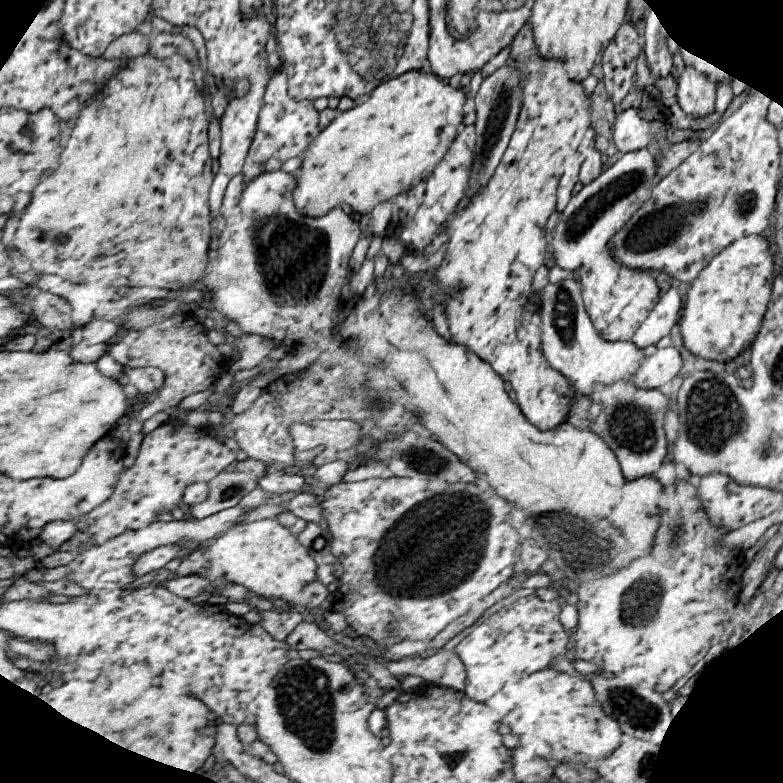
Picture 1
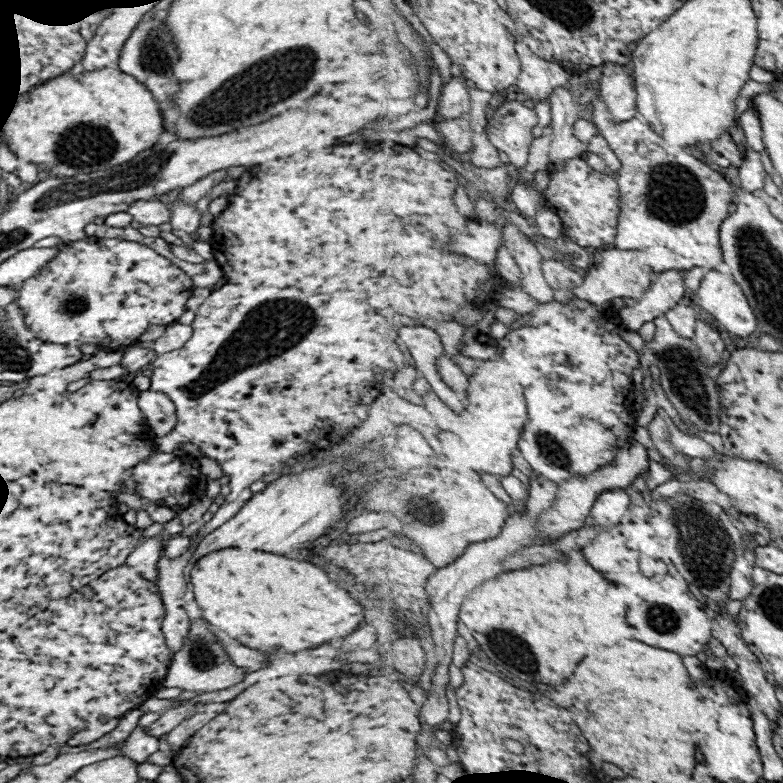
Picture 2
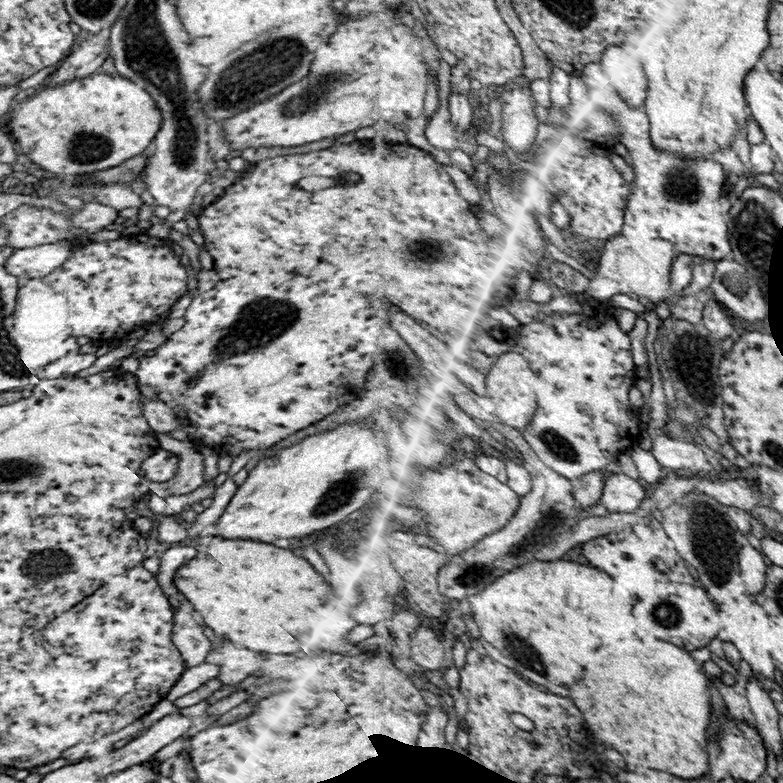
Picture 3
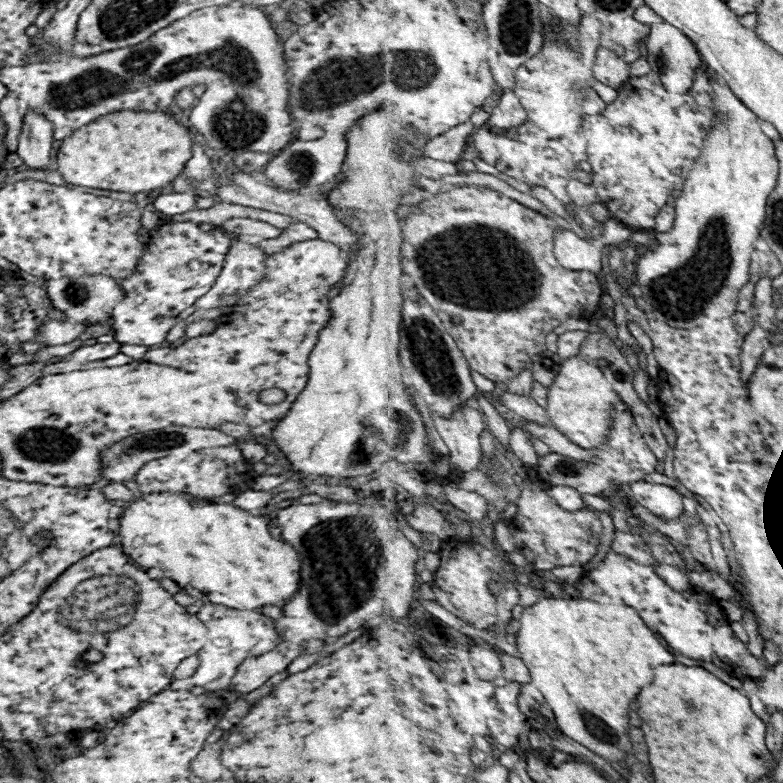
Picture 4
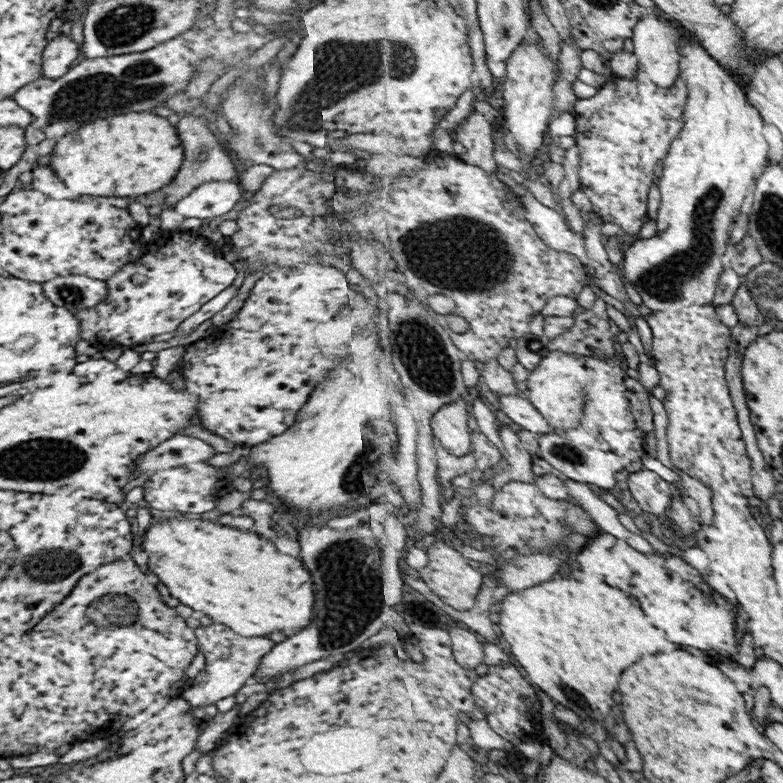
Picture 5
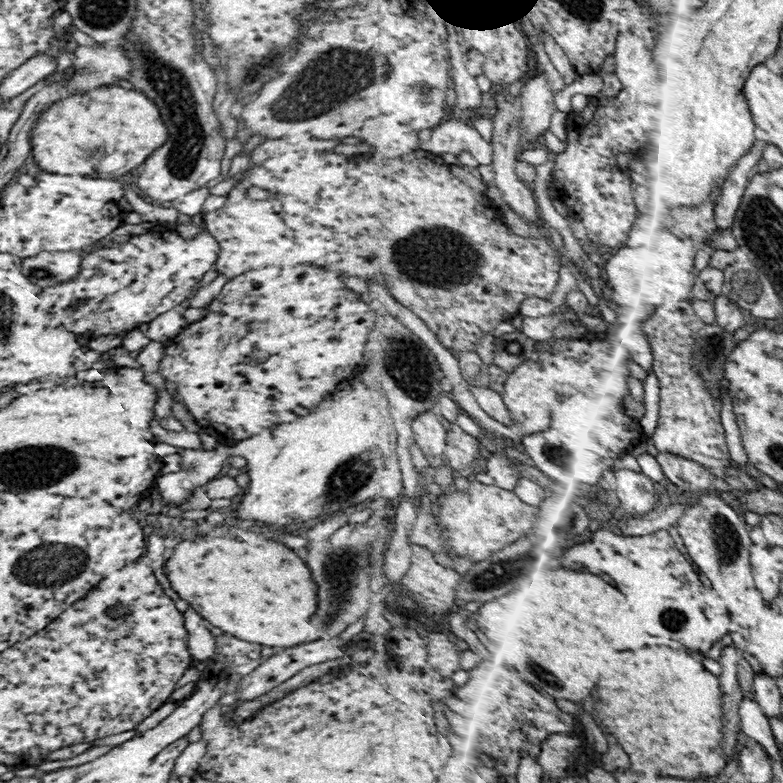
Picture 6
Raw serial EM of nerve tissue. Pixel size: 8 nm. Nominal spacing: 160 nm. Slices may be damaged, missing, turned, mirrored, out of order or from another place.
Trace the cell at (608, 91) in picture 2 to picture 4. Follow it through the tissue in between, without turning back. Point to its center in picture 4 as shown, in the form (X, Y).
(675, 59)

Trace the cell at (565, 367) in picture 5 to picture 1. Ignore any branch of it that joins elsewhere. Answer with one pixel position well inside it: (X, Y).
(263, 558)

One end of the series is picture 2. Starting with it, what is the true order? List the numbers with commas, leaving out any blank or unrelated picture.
2, 3, 6, 5, 4, 1

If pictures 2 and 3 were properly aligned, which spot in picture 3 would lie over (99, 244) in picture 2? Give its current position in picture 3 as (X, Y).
(90, 240)

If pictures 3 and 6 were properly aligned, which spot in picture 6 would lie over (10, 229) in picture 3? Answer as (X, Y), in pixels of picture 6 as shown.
(10, 230)

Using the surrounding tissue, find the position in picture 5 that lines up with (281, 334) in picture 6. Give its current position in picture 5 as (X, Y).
(292, 348)

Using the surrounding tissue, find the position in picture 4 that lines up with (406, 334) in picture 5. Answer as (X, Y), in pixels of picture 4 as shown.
(408, 345)

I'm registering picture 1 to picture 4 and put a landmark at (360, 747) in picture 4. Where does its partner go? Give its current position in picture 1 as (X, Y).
(112, 169)

